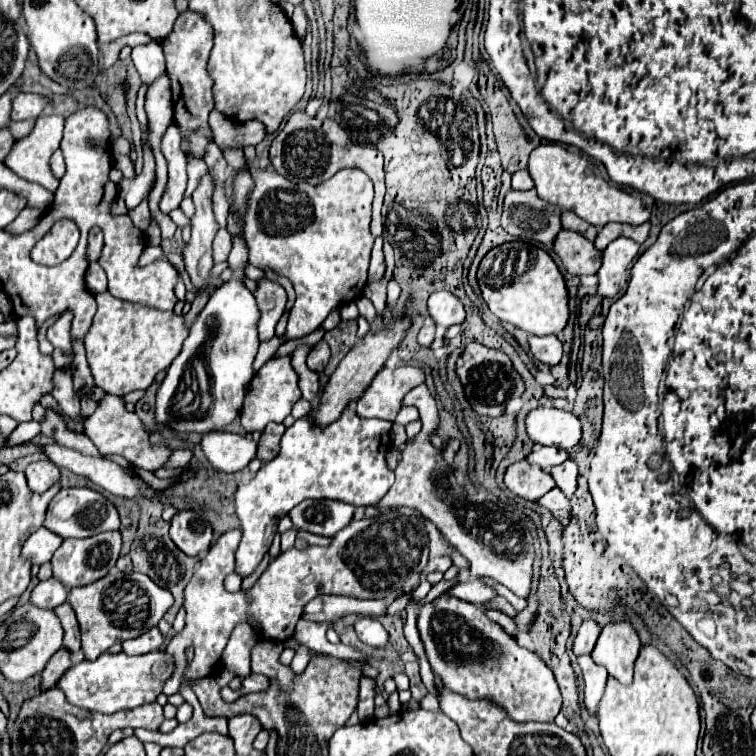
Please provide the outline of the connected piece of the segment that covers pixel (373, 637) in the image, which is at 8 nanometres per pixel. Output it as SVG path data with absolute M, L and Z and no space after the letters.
M365 616L357 621L354 627L359 639L367 645L382 648L388 643L388 632L371 616Z

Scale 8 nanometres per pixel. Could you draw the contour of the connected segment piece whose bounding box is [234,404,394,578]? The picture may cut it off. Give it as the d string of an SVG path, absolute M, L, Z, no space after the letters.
M350 404L342 412L340 420L332 422L328 428L316 428L316 424L312 424L308 416L296 420L294 426L290 426L284 432L278 456L274 460L262 464L262 468L250 482L238 486L236 514L240 518L240 528L242 528L242 540L236 550L236 570L234 570L238 576L248 578L256 570L256 566L262 562L264 554L268 552L268 548L278 532L280 518L284 518L302 500L330 498L330 500L342 500L342 502L354 504L354 506L374 506L390 490L390 486L394 484L394 472L388 470L388 466L386 466L386 452L392 446L390 444L392 424L386 420L378 420L378 418L360 418L354 412L354 408L356 408L356 404Z

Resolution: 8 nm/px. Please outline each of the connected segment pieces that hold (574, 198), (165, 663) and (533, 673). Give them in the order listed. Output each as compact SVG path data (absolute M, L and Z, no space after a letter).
M542 144L530 154L528 172L536 182L538 196L556 204L564 210L572 210L582 220L602 228L608 222L622 224L644 224L650 218L650 210L644 206L640 196L614 186L598 162L590 160L586 154L574 146Z
M156 650L142 656L128 656L124 652L120 654L102 654L96 658L96 662L82 660L80 664L66 670L66 674L60 678L56 686L60 686L68 698L70 704L102 712L102 714L114 714L118 710L130 710L138 708L142 704L154 702L158 694L162 692L164 682L174 672L174 658L172 654L164 650Z
M442 594L420 608L418 630L430 666L448 690L470 700L492 698L516 722L554 722L558 716L562 696L552 670L534 652L520 648L482 608Z

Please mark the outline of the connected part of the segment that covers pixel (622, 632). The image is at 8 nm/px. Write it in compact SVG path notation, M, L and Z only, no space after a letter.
M620 620L602 628L600 638L592 650L592 658L596 658L596 664L604 664L610 676L616 676L616 680L622 684L630 684L638 652L638 632L628 620Z

